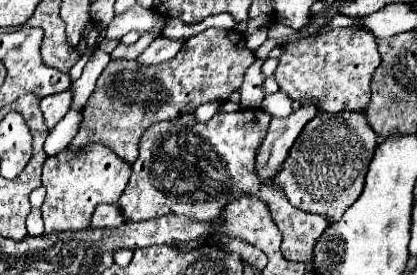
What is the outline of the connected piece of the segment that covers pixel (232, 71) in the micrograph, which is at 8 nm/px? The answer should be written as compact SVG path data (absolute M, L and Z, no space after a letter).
M205 29L187 39L169 63L141 67L135 61L111 61L109 69L97 79L97 87L83 109L81 127L67 149L81 153L85 147L101 143L131 165L137 159L137 143L147 127L193 113L203 103L223 103L241 87L243 75L253 61L255 55L245 47L245 35L225 29Z

